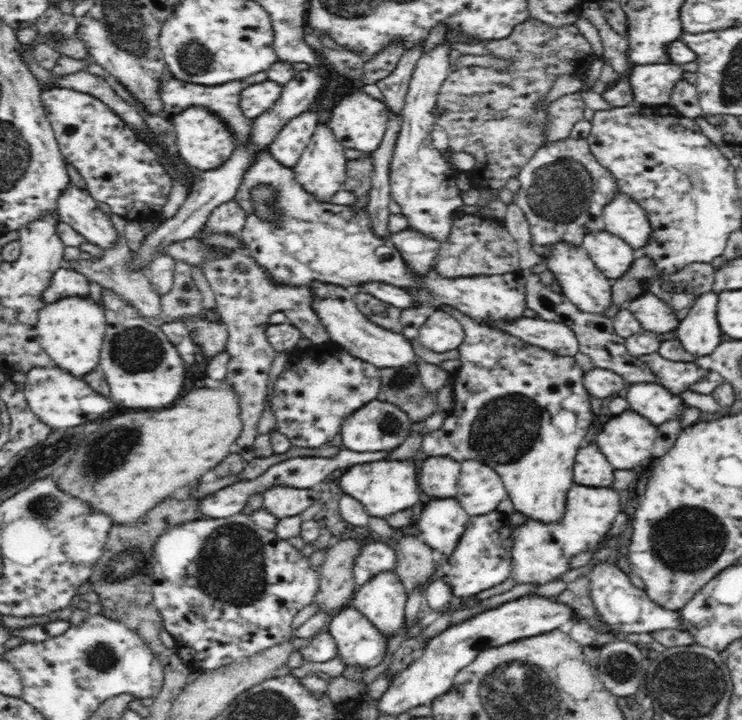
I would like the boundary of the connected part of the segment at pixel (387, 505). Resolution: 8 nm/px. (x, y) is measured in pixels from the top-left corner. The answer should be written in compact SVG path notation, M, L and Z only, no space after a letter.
M384 458L379 461L356 464L340 478L340 488L344 490L344 494L362 503L370 517L385 519L386 516L400 510L411 508L420 500L416 465L411 459L396 462L396 460Z

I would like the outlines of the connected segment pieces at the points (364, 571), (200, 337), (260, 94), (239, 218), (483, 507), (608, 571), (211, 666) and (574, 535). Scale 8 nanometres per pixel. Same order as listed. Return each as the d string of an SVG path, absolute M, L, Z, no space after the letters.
M378 541L366 542L356 558L353 569L354 581L362 585L382 572L395 572L397 556L394 548Z
M200 315L184 317L183 323L204 358L212 358L226 349L228 329L222 321L210 321Z
M270 80L248 86L240 92L242 98L242 102L239 102L242 104L240 106L241 111L246 118L251 119L264 114L280 98L282 90L282 85Z
M230 200L220 204L218 208L211 212L209 219L203 226L203 230L206 233L235 235L244 228L245 218L246 213L243 208L240 208L236 202Z
M478 460L461 462L456 498L469 517L496 511L499 503L507 497L503 480L490 465Z
M610 558L610 560L594 566L588 577L592 602L598 610L598 614L602 616L602 620L610 626L613 633L620 631L628 635L640 635L666 630L684 632L682 615L678 611L666 610L650 600L647 593L633 585L629 575L616 566L615 559Z
M241 513L229 516L229 518L226 519L201 519L190 523L181 523L180 525L168 528L168 530L157 539L152 553L151 564L154 569L154 584L151 587L154 604L156 604L160 612L163 629L168 631L176 642L176 652L192 671L216 670L221 666L246 658L254 653L266 651L270 646L288 642L294 635L292 619L304 606L308 606L308 604L314 602L314 596L316 596L318 584L320 584L319 568L314 568L309 558L302 556L300 550L294 548L292 544L288 544L287 540L281 540L274 531L268 531L257 526L252 521L251 515L246 516Z
M574 483L567 493L566 514L558 525L544 525L538 520L527 518L525 524L513 530L512 569L511 577L517 584L535 584L546 586L549 582L560 578L562 574L571 570L571 561L580 552L596 550L607 538L613 528L616 518L620 514L619 494L611 488L590 488Z

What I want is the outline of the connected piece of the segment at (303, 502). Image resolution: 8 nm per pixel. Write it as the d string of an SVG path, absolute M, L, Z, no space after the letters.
M272 486L264 493L263 509L279 520L294 515L301 516L317 497L312 489Z

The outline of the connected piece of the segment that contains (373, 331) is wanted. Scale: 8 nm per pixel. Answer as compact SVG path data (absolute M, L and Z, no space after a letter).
M313 280L309 285L312 291L311 307L323 327L329 334L329 344L342 348L348 354L365 360L367 363L381 368L406 367L416 363L417 355L412 343L402 334L382 328L368 320L366 315L354 303L354 291L338 285Z

